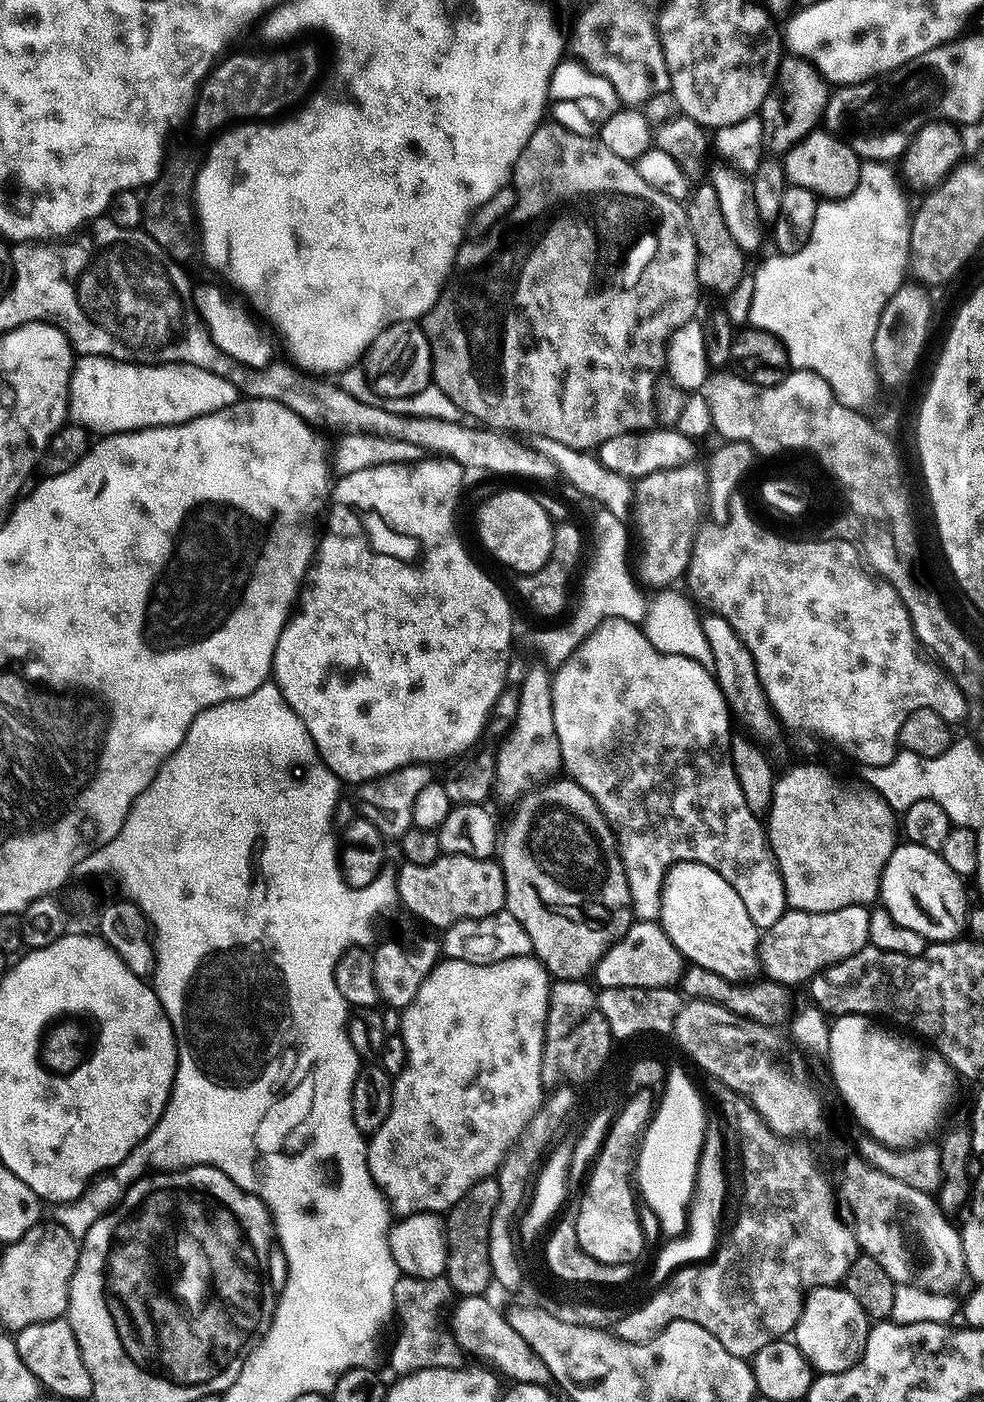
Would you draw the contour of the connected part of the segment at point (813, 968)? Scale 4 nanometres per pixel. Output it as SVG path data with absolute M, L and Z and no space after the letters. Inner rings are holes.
M863 904L829 912L785 910L782 918L774 922L774 926L763 929L758 949L763 975L785 986L804 983L807 985L813 978L821 975L825 968L869 947L868 913L869 909Z

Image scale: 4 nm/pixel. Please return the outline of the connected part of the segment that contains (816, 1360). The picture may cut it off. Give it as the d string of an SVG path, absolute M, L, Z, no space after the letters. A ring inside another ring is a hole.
M844 1286L830 1288L815 1288L804 1298L804 1308L794 1329L794 1342L800 1347L800 1353L807 1358L809 1364L817 1373L844 1372L850 1366L854 1366L864 1355L866 1338L870 1319L863 1312L854 1295L847 1291Z

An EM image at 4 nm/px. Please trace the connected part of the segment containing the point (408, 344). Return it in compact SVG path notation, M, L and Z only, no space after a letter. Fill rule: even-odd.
M416 322L391 324L374 338L362 360L365 377L383 399L418 395L432 384L432 355L423 327Z

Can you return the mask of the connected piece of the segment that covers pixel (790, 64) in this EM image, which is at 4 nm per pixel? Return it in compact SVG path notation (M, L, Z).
M785 55L776 71L776 81L766 94L758 113L762 122L765 149L769 153L783 154L791 150L802 138L817 131L818 125L823 121L829 95L828 81L809 60L804 60L801 56Z

